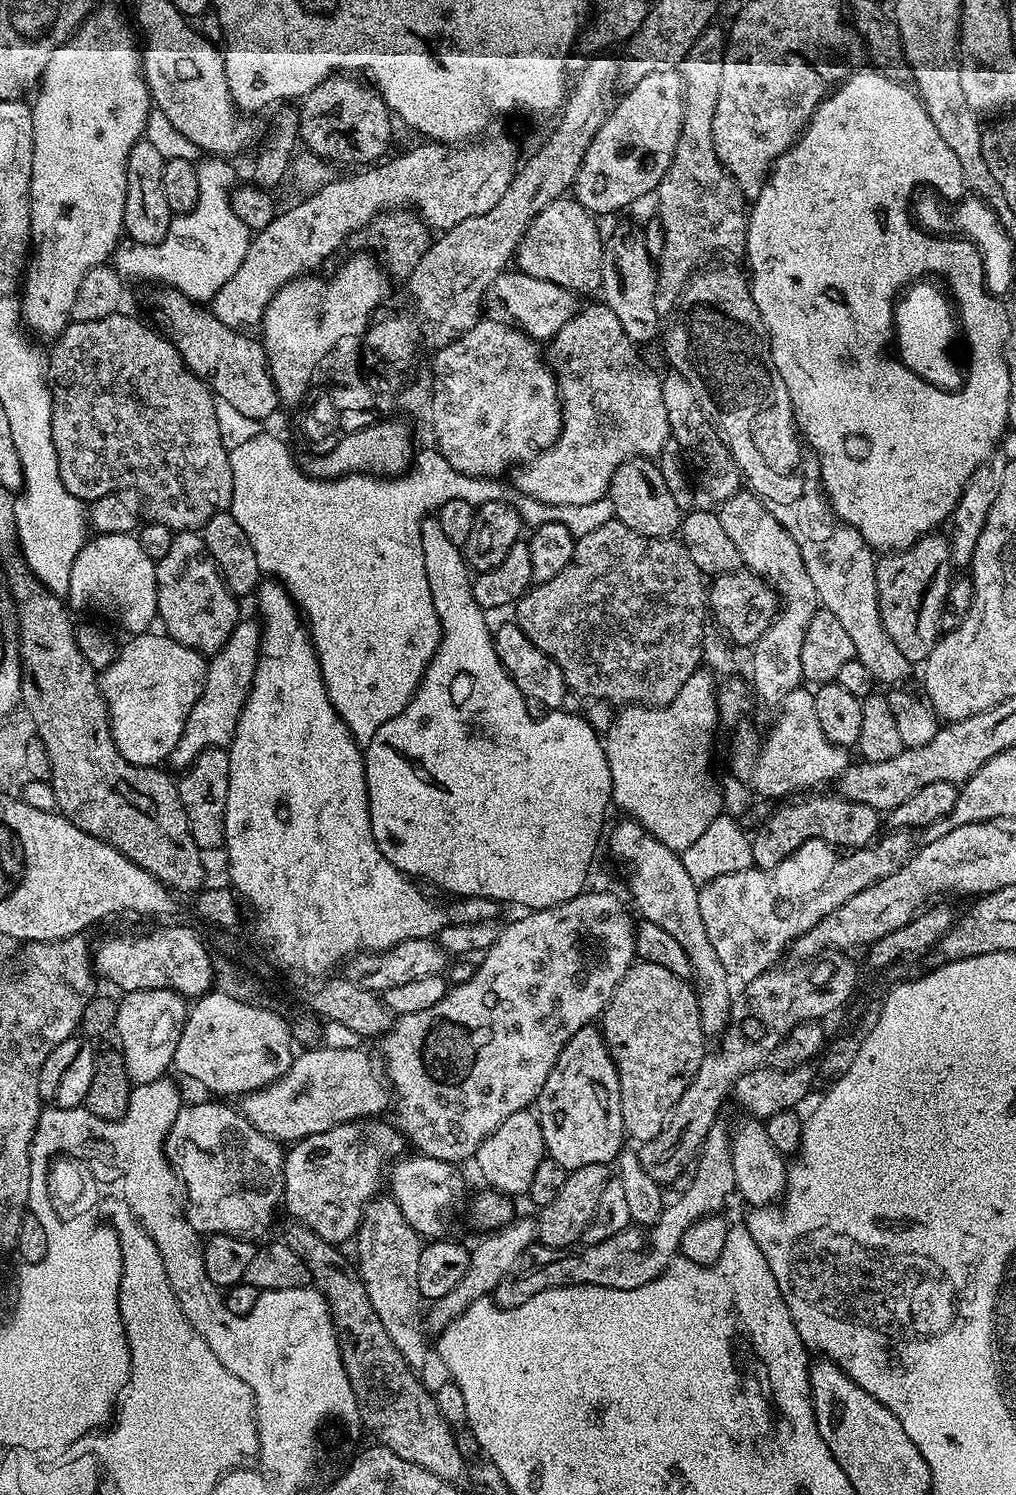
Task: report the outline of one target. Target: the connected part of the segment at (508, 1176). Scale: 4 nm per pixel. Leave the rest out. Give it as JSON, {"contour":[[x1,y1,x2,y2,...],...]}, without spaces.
{"contour":[[525,1110,518,1114,510,1114,498,1130,494,1130,478,1146,474,1164,480,1167,489,1189,503,1193,511,1198,523,1197,527,1193,530,1182,534,1182,534,1170,538,1170,538,1162,546,1159,542,1126,538,1122,535,1111]]}

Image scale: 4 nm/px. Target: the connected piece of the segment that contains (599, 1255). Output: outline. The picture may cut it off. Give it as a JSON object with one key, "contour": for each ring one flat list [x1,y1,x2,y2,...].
{"contour":[[717,1126,706,1134,706,1142,696,1157,697,1170,695,1181,685,1192,679,1193,673,1202,665,1203,658,1222,647,1229,648,1248,640,1248,641,1229,630,1226,614,1238,606,1238,606,1242,584,1244,581,1252,562,1248,548,1248,537,1243,527,1248,510,1274,498,1282,494,1293,497,1308,517,1308,528,1302,534,1295,546,1292,550,1288,565,1288,574,1284,590,1286,606,1286,614,1290,634,1290,638,1286,646,1286,654,1282,673,1260,677,1259,682,1234,694,1222,703,1216,711,1216,721,1211,720,1207,736,1192,734,1182,734,1162,730,1151,730,1132,726,1127]]}

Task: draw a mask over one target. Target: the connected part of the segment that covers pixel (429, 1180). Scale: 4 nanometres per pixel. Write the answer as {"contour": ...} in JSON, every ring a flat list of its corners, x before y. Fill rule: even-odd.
{"contour":[[419,1154,401,1155,391,1161,386,1172,386,1184,392,1187,390,1196,401,1208,402,1218,421,1238,444,1238,449,1235,452,1207,464,1196,464,1176,450,1162]]}

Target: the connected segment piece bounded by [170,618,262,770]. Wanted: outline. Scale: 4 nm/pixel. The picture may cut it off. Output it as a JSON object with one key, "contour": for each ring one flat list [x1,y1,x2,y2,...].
{"contour":[[241,619,228,641,211,657,202,694,190,710,186,726,170,757,170,764,173,764,176,770,189,768,194,758,198,758,198,754,208,748,224,748,236,737,240,710,248,701,248,692,252,689,252,679,256,673,256,660,260,657,262,628,255,619,253,620]]}

